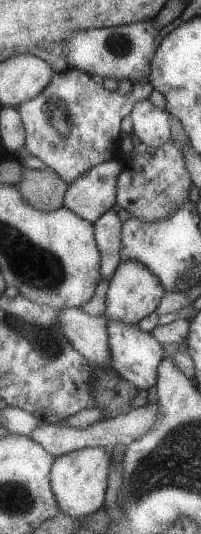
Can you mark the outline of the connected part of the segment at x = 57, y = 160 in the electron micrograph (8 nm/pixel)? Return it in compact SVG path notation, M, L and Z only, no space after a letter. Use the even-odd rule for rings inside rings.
M81 70L55 73L51 84L39 96L17 107L26 132L25 147L64 182L71 184L89 168L119 157L119 143L124 136L121 130L123 118L131 114L137 102L149 98L153 91L148 76L139 78L127 96L107 90Z

